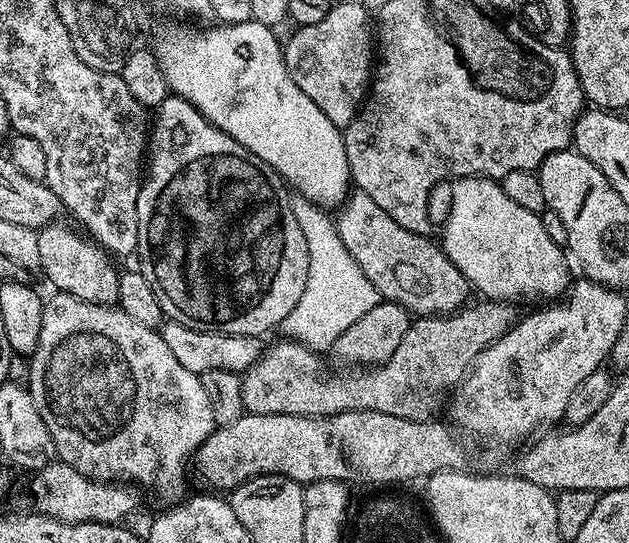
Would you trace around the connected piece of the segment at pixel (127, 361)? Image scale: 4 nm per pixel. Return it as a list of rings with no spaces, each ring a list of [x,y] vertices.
[[[55,291],[53,295],[51,300],[47,299],[42,305],[40,342],[36,342],[36,350],[28,357],[30,361],[28,387],[32,394],[32,402],[36,402],[36,410],[40,410],[40,418],[44,418],[44,423],[48,426],[48,434],[52,434],[57,459],[63,464],[72,466],[72,470],[80,470],[80,474],[84,474],[90,480],[125,482],[139,489],[147,488],[148,491],[155,492],[162,500],[170,500],[166,502],[181,501],[187,495],[186,468],[188,472],[194,453],[214,433],[216,427],[212,418],[212,406],[208,403],[208,394],[204,394],[201,375],[192,370],[184,370],[184,366],[176,362],[172,350],[168,350],[168,345],[164,342],[161,331],[140,326],[140,322],[128,318],[128,314],[124,314],[122,308],[84,302],[67,292]]]

